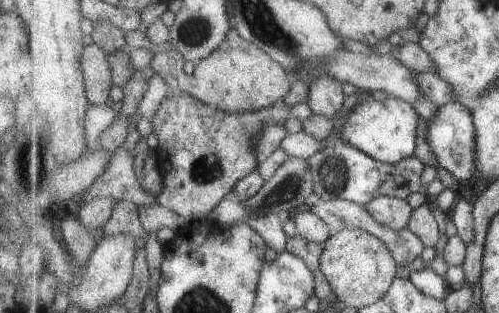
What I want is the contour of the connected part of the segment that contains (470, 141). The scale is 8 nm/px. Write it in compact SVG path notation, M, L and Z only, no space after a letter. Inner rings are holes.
M456 101L440 106L436 116L429 122L427 130L427 141L435 154L439 165L449 170L459 182L470 177L475 177L478 173L478 127L474 121L474 115L466 105Z

